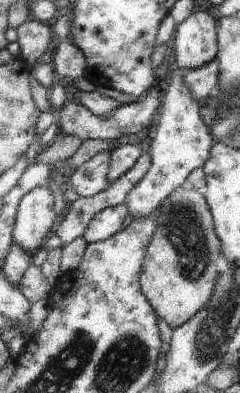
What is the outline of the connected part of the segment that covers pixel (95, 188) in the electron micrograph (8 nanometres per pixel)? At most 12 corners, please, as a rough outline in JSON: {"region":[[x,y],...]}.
{"region":[[103,151],[72,175],[79,197],[110,186],[111,152]]}

